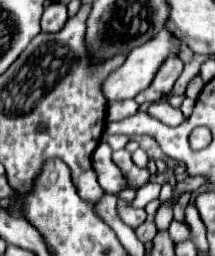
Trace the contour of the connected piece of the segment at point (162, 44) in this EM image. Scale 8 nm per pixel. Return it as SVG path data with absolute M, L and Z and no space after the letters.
M162 30L152 40L132 50L126 62L106 78L102 86L104 96L108 100L134 98L152 84L156 70L160 70L160 62L164 62L168 54L180 54L180 44L182 42L170 30Z

